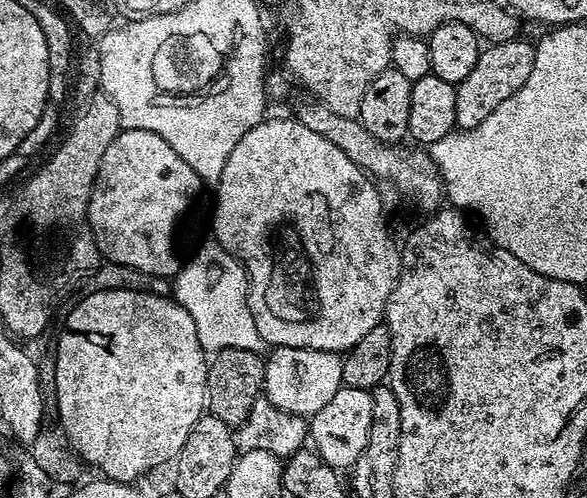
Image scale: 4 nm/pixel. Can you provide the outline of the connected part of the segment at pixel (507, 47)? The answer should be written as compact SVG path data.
M525 37L509 39L503 43L490 43L486 48L479 50L478 60L472 68L472 73L464 77L456 85L456 124L461 130L471 131L496 105L508 101L528 76L532 73L532 65L536 61L535 44L529 43Z

